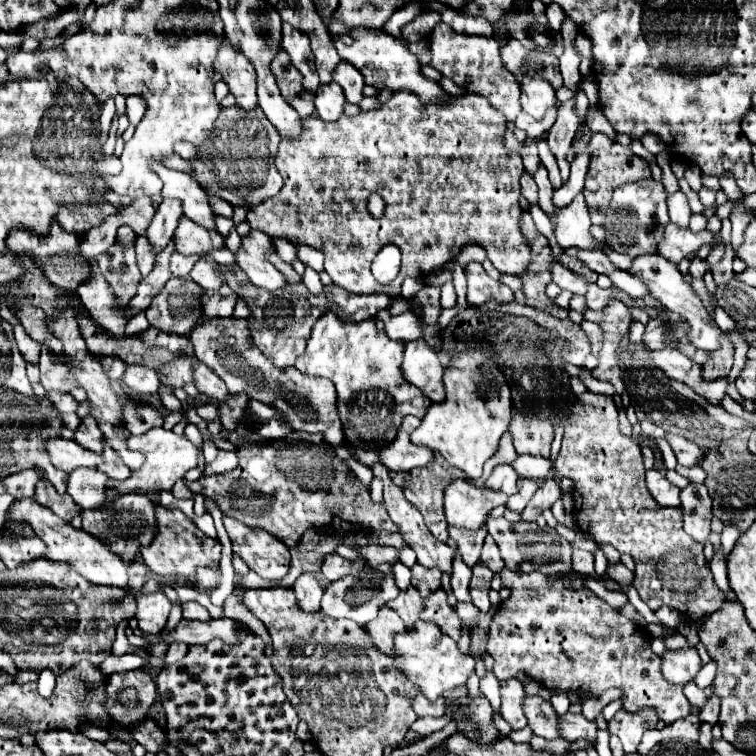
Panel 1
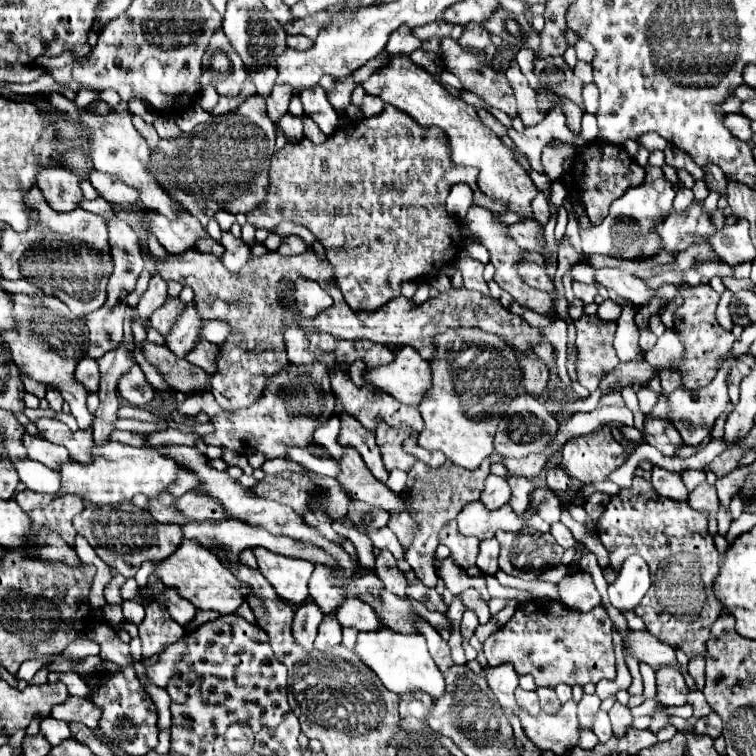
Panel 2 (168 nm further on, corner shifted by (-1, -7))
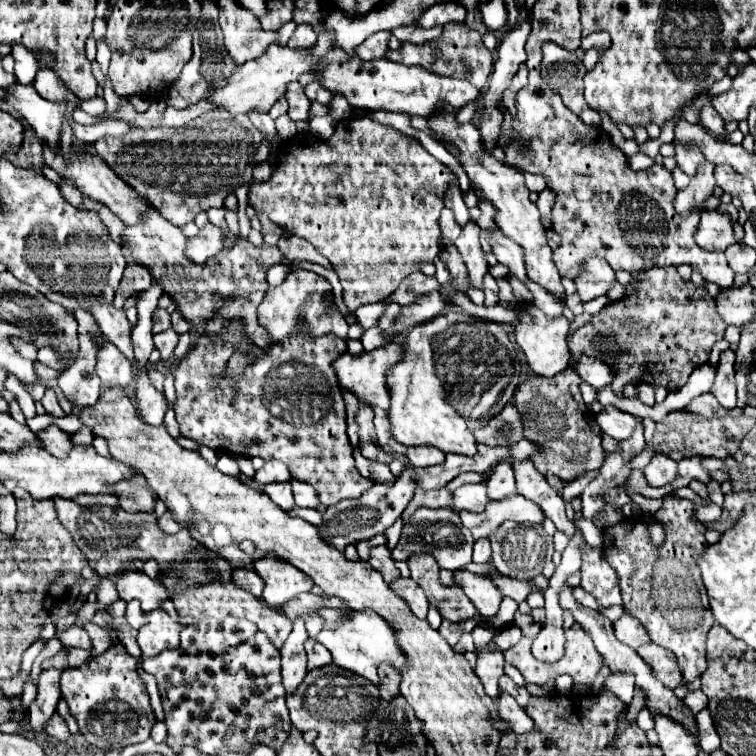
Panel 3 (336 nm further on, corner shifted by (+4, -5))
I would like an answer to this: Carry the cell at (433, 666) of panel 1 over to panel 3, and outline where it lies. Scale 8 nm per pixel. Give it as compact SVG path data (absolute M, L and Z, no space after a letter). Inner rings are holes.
M324 608L320 610L320 616L324 618L324 628L316 636L316 642L328 648L332 654L334 666L348 670L352 674L358 674L372 684L378 684L378 664L386 662L396 668L404 664L404 654L400 654L400 648L396 646L396 636L392 634L392 628L382 622L378 614L372 614L372 610L360 610L360 612L342 612L336 608Z

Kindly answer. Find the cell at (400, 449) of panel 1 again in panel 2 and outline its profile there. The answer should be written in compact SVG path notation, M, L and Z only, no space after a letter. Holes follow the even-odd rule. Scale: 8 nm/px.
M409 426L377 428L375 438L377 438L377 446L381 450L381 456L383 456L387 470L399 468L399 470L407 472L407 468L411 468L417 462L415 456L411 456L403 450L403 440L413 436L413 434L415 434L415 430L411 430Z

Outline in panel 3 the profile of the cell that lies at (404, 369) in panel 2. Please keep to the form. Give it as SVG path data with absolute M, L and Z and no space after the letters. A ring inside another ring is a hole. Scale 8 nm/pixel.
M390 342L372 352L362 352L360 356L352 356L352 354L344 352L342 356L338 356L334 360L334 370L338 376L340 388L344 392L352 392L360 402L364 402L368 406L388 410L388 392L386 392L388 388L384 386L384 370L388 370L388 366L394 366L394 362L400 362L400 350L402 350L402 344Z

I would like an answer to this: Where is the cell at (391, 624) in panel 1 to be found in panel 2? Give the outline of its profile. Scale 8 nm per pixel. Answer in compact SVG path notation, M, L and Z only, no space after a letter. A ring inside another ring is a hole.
M345 596L341 606L337 606L337 618L339 624L343 624L343 644L353 650L359 632L375 632L379 628L383 628L383 624L379 622L375 610L365 604L363 600L357 600L355 596Z

